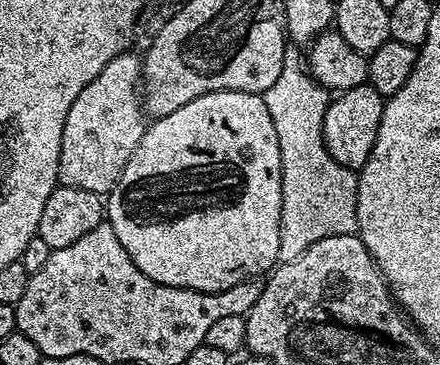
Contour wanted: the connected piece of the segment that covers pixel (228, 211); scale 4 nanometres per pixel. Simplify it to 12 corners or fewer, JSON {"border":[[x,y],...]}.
{"border":[[259,93],[156,118],[107,224],[160,285],[218,293],[281,256]]}

